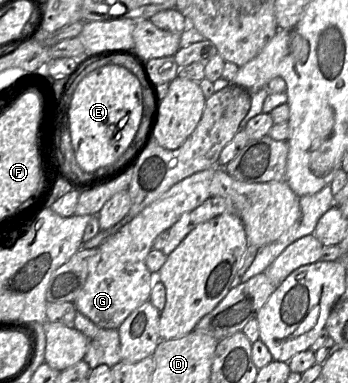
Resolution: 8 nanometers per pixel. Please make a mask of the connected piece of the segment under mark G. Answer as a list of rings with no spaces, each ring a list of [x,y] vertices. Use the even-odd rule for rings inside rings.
[[[211,167],[176,183],[98,247],[98,253],[89,259],[89,273],[86,282],[73,302],[80,314],[100,328],[117,330],[134,310],[149,301],[156,276],[146,266],[146,258],[153,249],[155,238],[161,232],[169,230],[184,213],[192,211],[211,197],[210,184],[215,171],[216,167]]]

